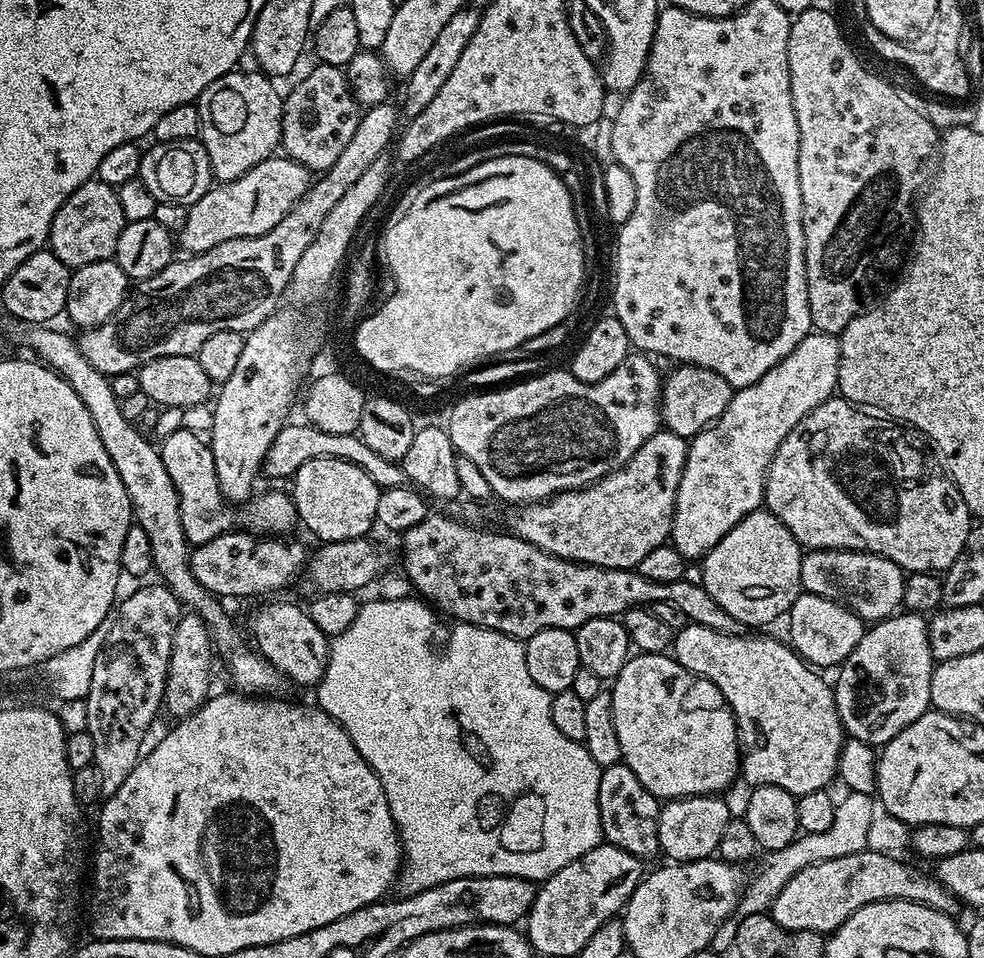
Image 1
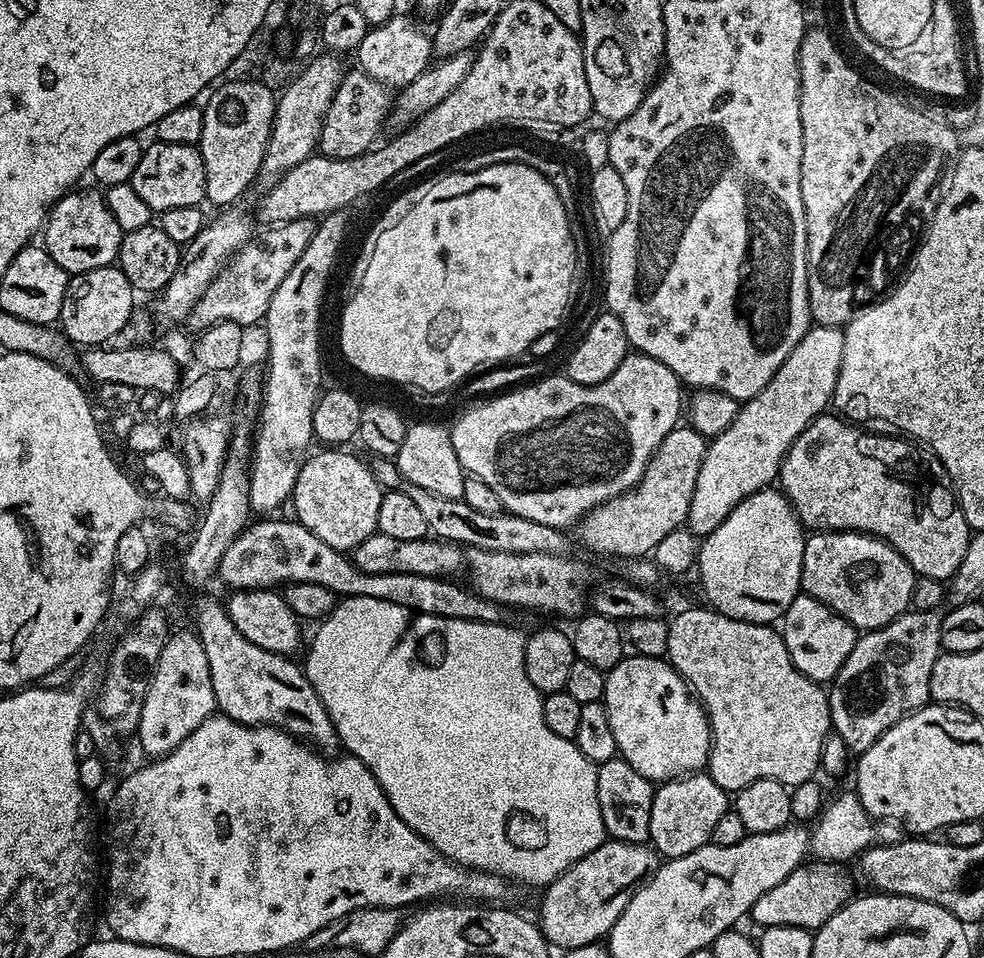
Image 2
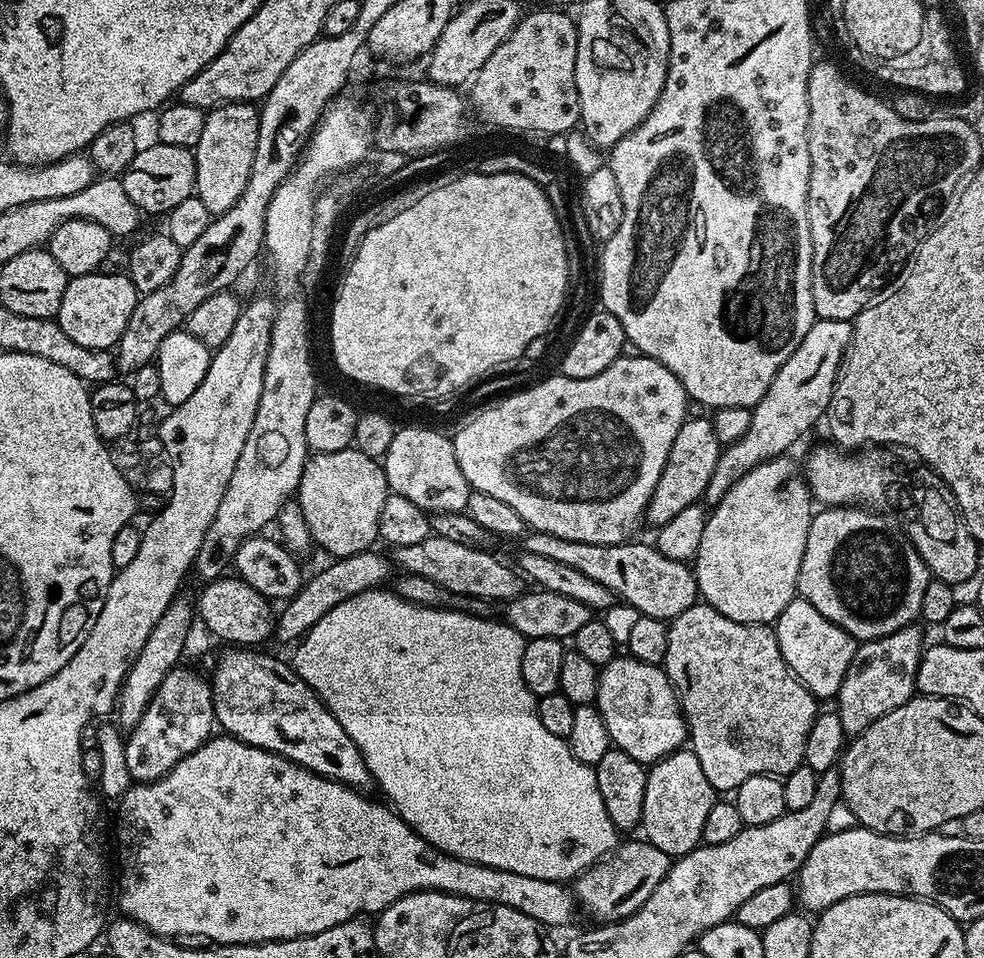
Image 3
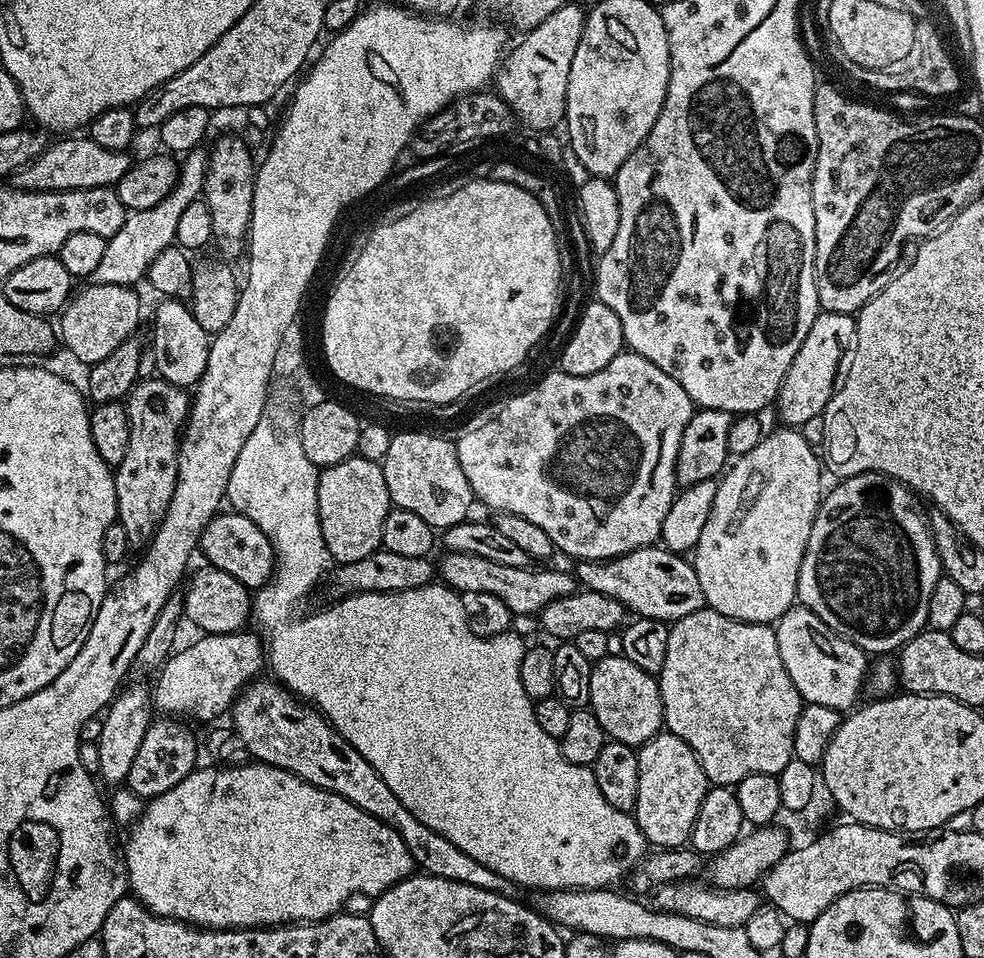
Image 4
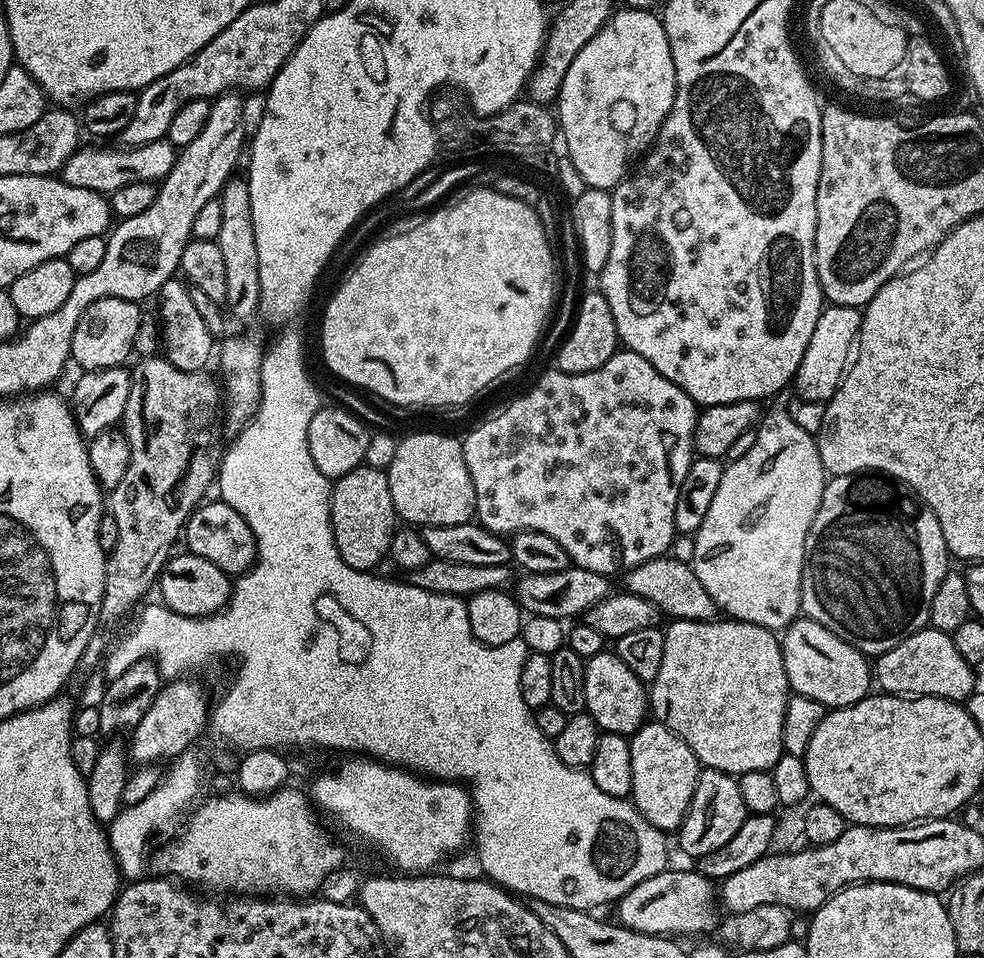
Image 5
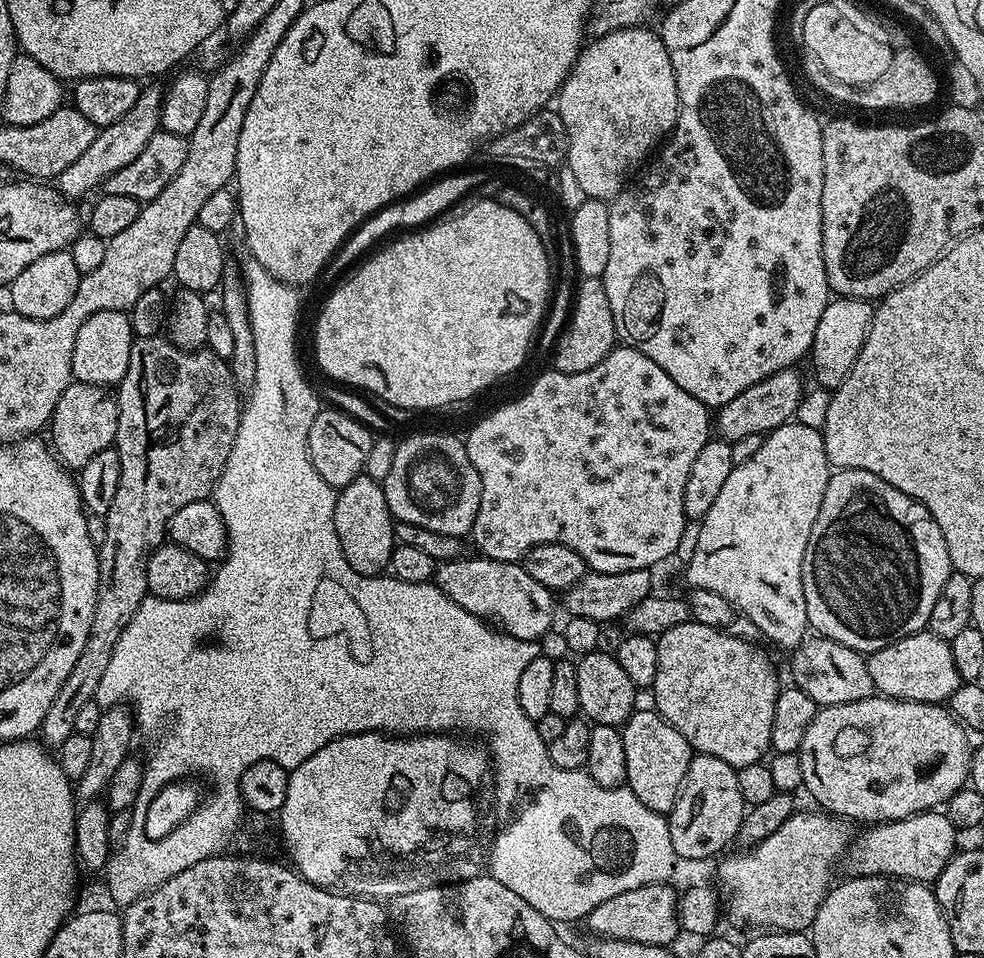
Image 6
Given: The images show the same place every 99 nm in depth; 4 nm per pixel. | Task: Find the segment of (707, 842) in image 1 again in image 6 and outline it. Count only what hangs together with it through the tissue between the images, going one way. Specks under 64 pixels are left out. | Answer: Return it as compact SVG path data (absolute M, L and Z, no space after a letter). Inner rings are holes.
M637 707L622 725L622 746L626 746L626 786L642 798L650 810L667 814L672 811L680 787L684 785L694 749L671 722L648 708Z

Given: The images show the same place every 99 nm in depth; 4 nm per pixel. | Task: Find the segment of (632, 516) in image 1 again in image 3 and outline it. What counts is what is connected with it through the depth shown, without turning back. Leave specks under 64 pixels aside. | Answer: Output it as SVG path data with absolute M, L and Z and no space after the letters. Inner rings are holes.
M707 415L694 416L685 419L684 425L678 430L678 438L674 438L674 446L670 446L666 466L662 466L658 486L654 486L654 494L650 498L646 513L646 520L649 520L652 526L670 522L670 518L686 510L686 506L700 504L710 478L714 478L714 466L718 466L722 445L714 434L711 419Z

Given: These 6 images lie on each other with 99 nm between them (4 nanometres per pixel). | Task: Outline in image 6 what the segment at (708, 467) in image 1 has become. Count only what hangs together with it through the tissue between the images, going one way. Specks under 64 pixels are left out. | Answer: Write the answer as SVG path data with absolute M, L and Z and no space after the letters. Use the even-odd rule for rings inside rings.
M836 296L829 299L826 310L822 310L822 318L818 318L818 330L814 330L810 353L812 368L816 371L815 383L819 387L835 390L843 385L846 374L859 361L864 339L872 325L873 311L873 301L868 298Z

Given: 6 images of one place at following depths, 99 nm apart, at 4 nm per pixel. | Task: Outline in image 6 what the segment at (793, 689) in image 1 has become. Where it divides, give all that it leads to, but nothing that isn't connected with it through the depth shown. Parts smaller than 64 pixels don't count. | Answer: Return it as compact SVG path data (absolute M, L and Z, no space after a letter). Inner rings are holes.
M695 622L678 624L661 632L656 640L658 674L654 674L650 689L650 695L656 699L655 711L671 722L697 753L722 758L722 762L737 770L761 763L769 755L774 702L782 687L781 681L776 681L776 668L771 658L758 645L741 636L733 636L731 631Z

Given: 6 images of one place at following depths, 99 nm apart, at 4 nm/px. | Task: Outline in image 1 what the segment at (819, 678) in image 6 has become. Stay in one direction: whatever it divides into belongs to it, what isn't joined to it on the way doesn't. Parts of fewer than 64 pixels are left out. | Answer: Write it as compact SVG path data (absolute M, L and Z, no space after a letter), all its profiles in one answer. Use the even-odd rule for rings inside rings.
M801 591L800 596L786 613L788 636L791 647L807 663L817 670L835 669L842 665L851 651L865 634L866 624L858 614L854 614L845 604L822 598L813 592Z

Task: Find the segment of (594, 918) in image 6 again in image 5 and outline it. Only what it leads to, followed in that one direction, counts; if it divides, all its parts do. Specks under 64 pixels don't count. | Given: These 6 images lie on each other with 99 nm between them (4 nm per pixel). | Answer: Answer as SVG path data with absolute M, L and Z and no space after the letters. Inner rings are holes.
M674 868L654 874L654 878L646 878L646 882L638 882L638 886L620 897L615 905L615 919L625 928L651 936L681 938L696 936L699 932L711 933L718 924L718 892L713 881L699 870L683 872Z

